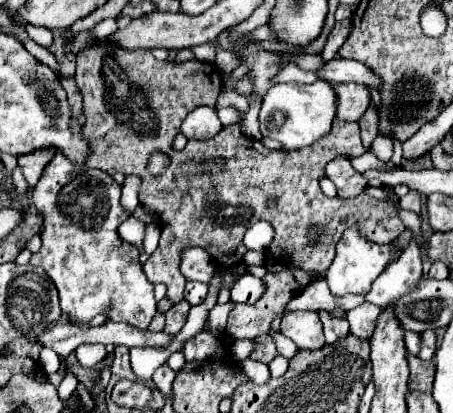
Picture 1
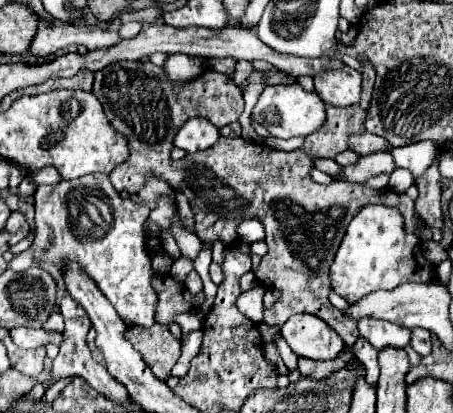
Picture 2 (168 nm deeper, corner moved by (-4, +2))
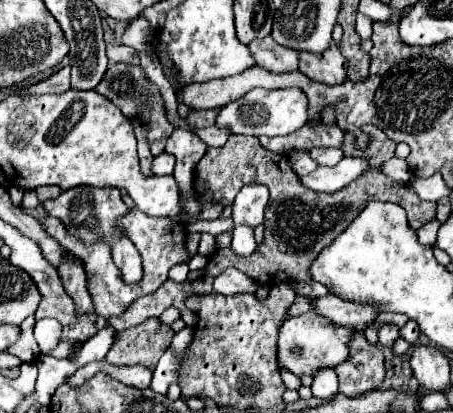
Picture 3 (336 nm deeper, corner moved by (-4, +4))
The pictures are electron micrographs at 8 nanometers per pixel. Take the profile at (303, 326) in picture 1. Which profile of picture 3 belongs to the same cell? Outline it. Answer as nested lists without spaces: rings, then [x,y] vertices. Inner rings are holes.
[[[306,312],[296,318],[288,318],[278,336],[278,364],[296,376],[314,376],[322,368],[336,368],[348,358],[348,344],[356,328],[338,326],[330,320],[324,320],[316,312]]]

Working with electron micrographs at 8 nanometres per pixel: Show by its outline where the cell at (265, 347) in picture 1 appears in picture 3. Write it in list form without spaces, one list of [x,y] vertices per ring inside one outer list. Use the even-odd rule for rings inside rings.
[[[278,364],[278,370],[280,372],[285,387],[288,389],[298,391],[298,389],[302,385],[300,378],[295,374],[288,372],[288,370],[282,368],[279,364]]]

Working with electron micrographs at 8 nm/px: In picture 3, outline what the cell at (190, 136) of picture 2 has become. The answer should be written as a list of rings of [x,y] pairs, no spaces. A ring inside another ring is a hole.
[[[174,130],[166,142],[164,152],[172,154],[176,158],[174,178],[180,186],[180,196],[184,198],[184,206],[186,206],[188,214],[196,216],[200,212],[200,204],[196,202],[196,198],[192,194],[192,178],[194,178],[196,164],[206,154],[206,144],[188,130]]]

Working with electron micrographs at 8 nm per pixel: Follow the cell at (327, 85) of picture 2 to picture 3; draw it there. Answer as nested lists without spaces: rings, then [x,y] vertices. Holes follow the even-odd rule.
[[[332,42],[328,52],[300,52],[298,70],[316,82],[334,86],[346,80],[346,58],[340,54],[338,44]]]

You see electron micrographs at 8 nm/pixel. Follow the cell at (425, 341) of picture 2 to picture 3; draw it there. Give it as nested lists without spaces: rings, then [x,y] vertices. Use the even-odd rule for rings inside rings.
[[[408,320],[408,324],[404,328],[400,328],[400,336],[408,342],[408,344],[416,344],[418,342],[418,336],[420,336],[420,330],[418,330],[418,324],[414,320]]]

